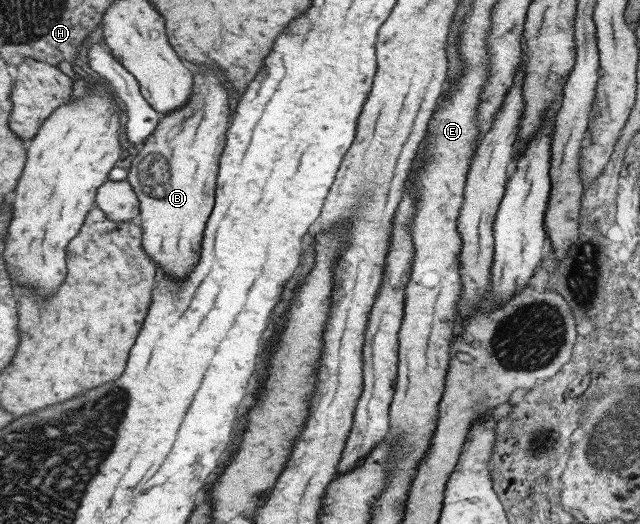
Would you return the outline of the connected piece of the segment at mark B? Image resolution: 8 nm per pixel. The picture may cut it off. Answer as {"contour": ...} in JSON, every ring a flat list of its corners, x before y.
{"contour":[[200,66,202,72,194,74,194,96,182,108,164,115,158,128,143,144,129,168,129,182,141,201,141,225,145,230,143,247,164,272,181,281,193,273,200,262,205,230,217,200,217,180,222,169,221,156,225,151,230,129,230,100,224,74]]}

